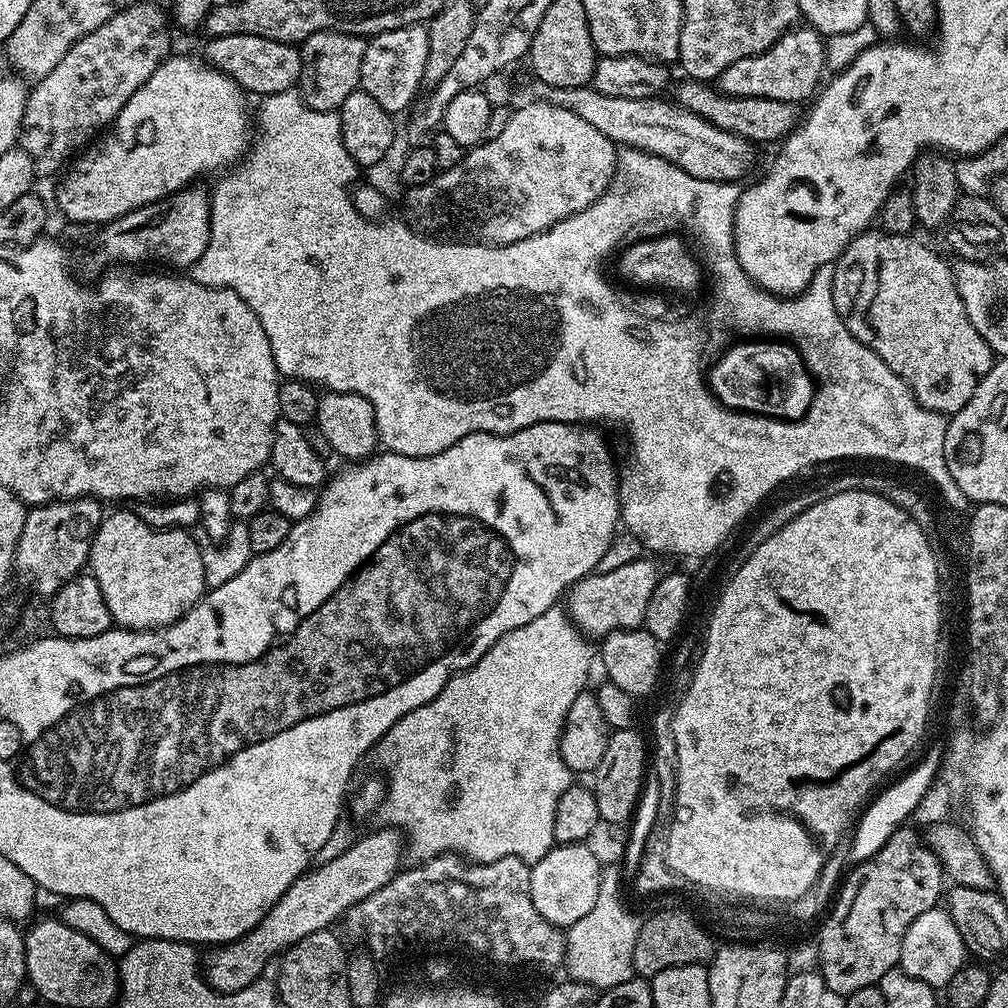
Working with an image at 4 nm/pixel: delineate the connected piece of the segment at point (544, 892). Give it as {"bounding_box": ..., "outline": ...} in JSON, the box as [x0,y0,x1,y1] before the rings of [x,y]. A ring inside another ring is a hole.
{"bounding_box":[530,843,602,930],"outline":[[[585,843],[554,846],[541,860],[535,861],[531,869],[530,898],[534,898],[534,907],[538,909],[538,914],[542,914],[542,918],[546,918],[546,922],[550,922],[555,928],[567,930],[593,910],[598,897],[602,865],[590,854]]]}

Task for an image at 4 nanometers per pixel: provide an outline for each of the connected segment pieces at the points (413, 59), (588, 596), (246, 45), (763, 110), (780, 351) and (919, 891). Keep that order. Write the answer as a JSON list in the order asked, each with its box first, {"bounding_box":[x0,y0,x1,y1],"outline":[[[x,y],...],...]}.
[{"bounding_box":[361,24,428,116],"outline":[[[420,24],[371,37],[362,58],[361,91],[370,94],[378,106],[382,106],[393,116],[399,115],[402,111],[405,113],[414,102],[418,86],[423,83],[428,54],[428,29]]]},{"bounding_box":[567,558,662,638],"outline":[[[641,558],[626,566],[618,566],[618,570],[585,576],[568,589],[567,614],[584,636],[603,638],[612,632],[637,628],[639,624],[644,623],[650,594],[654,594],[654,586],[662,575],[661,569],[656,569],[655,562],[648,559],[652,558]]]},{"bounding_box":[203,34,302,98],"outline":[[[258,34],[213,36],[207,43],[205,54],[203,53],[207,63],[231,76],[245,93],[253,92],[256,98],[263,98],[295,89],[299,85],[302,58],[300,48],[295,44],[278,42],[274,38],[262,38]]]},{"bounding_box":[674,78,802,146],"outline":[[[687,78],[681,79],[681,81],[676,88],[676,97],[674,97],[676,104],[685,108],[690,114],[698,114],[702,118],[706,118],[706,122],[710,122],[730,134],[738,134],[756,146],[759,146],[763,140],[783,141],[788,133],[796,129],[802,119],[802,112],[796,109],[799,107],[793,102],[782,102],[778,98],[725,96],[711,83]]]},{"bounding_box":[706,338,818,420],"outline":[[[744,338],[720,356],[720,361],[706,372],[708,386],[720,403],[736,412],[750,412],[754,416],[771,416],[774,420],[800,420],[807,416],[818,395],[814,377],[804,365],[803,355],[797,345],[780,338]]]},{"bounding_box":[818,826,946,998],"outline":[[[901,826],[891,834],[889,841],[877,853],[855,865],[857,868],[849,874],[848,881],[842,886],[839,885],[838,895],[830,908],[832,913],[828,912],[823,917],[824,925],[820,928],[820,936],[818,935],[818,971],[824,980],[825,989],[829,993],[837,992],[837,997],[843,998],[854,990],[862,990],[862,986],[879,985],[882,974],[899,965],[902,938],[914,918],[941,903],[942,893],[946,888],[944,867],[924,843],[921,833],[908,827]]]}]

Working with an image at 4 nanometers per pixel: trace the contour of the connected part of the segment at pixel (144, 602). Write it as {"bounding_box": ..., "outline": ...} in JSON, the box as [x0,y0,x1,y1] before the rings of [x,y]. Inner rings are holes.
{"bounding_box":[88,511,206,632],"outline":[[[135,511],[111,512],[105,515],[104,521],[100,523],[100,529],[94,534],[92,539],[92,549],[88,555],[88,568],[90,575],[98,582],[102,590],[102,598],[106,598],[106,610],[110,610],[113,625],[122,628],[131,628],[134,632],[151,632],[157,628],[169,628],[174,622],[178,622],[192,607],[204,597],[206,585],[204,583],[204,567],[202,566],[202,554],[198,540],[192,537],[191,531],[182,528],[152,528],[142,518],[138,518]]]}

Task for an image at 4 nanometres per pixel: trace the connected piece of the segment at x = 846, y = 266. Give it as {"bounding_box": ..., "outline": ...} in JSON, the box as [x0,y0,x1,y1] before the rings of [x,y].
{"bounding_box":[832,230,994,414],"outline":[[[883,230],[858,233],[846,246],[843,254],[834,261],[832,268],[833,302],[836,313],[842,318],[846,330],[850,330],[850,334],[859,344],[865,344],[867,348],[874,350],[874,354],[878,354],[878,358],[882,358],[882,362],[886,362],[886,366],[890,366],[890,370],[894,370],[894,374],[898,374],[898,378],[902,378],[902,382],[908,384],[914,398],[922,407],[931,412],[951,414],[962,410],[962,406],[966,406],[966,402],[970,402],[970,394],[974,394],[978,382],[982,382],[982,378],[986,378],[986,374],[992,369],[994,353],[990,345],[984,341],[983,335],[978,334],[978,330],[974,330],[974,322],[970,322],[970,318],[966,314],[966,306],[962,306],[962,298],[958,294],[952,277],[953,267],[947,264],[934,249],[927,248],[922,241],[915,240],[914,237],[915,235],[912,234],[896,235]]]}

